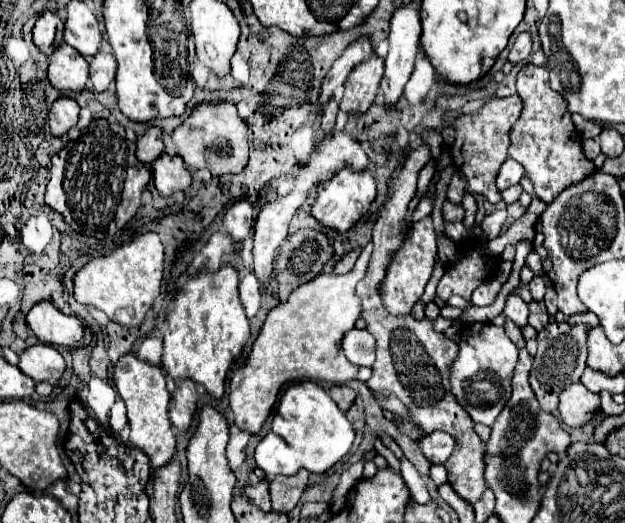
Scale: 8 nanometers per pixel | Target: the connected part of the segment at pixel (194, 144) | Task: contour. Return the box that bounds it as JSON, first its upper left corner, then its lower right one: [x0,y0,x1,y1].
[172,102,248,176]

